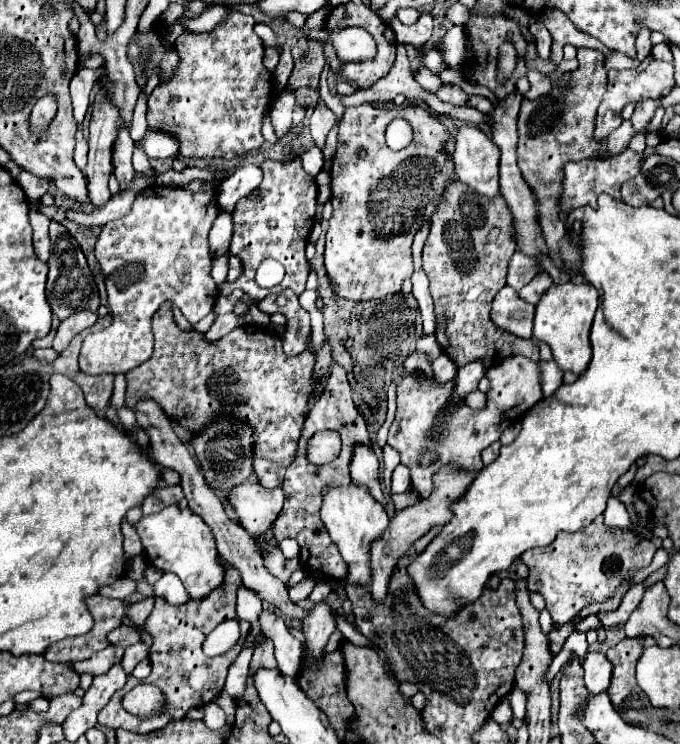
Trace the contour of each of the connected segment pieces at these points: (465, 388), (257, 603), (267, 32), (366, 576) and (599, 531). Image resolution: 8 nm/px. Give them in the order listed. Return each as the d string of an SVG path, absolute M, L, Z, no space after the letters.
M482 360L472 362L472 364L466 364L464 368L458 368L456 388L454 388L452 400L462 400L468 392L476 390L478 388L478 382L480 382L480 378L484 378L484 374L486 374L486 368L484 368L484 362Z
M240 586L238 588L238 618L248 620L252 624L250 638L260 634L260 626L258 626L258 614L260 612L262 612L262 600L258 598L258 594Z
M257 23L254 26L254 32L262 38L264 44L273 47L274 49L278 50L277 46L277 38L275 33L272 29L264 24L264 23Z
M354 482L346 486L326 486L322 492L322 512L320 518L330 532L332 542L338 546L342 558L348 564L348 578L350 584L370 586L370 544L378 540L384 534L384 528L388 526L388 514L380 502L376 502L370 492L364 486L358 486Z
M598 516L590 526L576 534L560 534L552 546L532 548L524 552L522 562L528 566L528 590L538 592L546 600L546 610L556 628L566 624L590 602L604 602L614 596L618 584L628 572L638 572L652 562L656 546L636 532L608 528Z

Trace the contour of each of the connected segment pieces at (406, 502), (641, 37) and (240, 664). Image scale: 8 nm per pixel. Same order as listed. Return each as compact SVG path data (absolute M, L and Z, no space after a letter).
M410 488L410 490L406 490L406 492L402 492L402 494L392 494L392 502L394 502L394 506L412 506L412 504L416 504L420 500L420 494L414 490L414 488Z
M642 28L642 30L638 32L638 38L636 38L636 52L638 52L638 60L640 60L640 62L648 56L650 48L652 48L650 30L648 30L648 28Z
M244 648L238 658L234 660L228 678L226 678L226 686L224 692L228 692L232 698L238 698L244 688L246 688L246 676L248 676L248 666L250 666L250 656L252 656L252 648Z

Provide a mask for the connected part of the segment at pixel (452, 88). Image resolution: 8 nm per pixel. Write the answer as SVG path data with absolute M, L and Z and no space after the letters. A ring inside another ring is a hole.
M442 82L442 88L436 90L436 96L444 102L450 102L450 104L458 104L458 106L464 106L466 100L468 100L468 94L456 86L456 84L450 84L450 82Z

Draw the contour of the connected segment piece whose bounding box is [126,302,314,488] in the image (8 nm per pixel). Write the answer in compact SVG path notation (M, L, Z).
M164 302L162 308L156 312L152 320L156 346L154 354L148 362L132 368L126 374L128 390L126 390L126 406L130 410L136 408L140 400L154 400L162 412L172 422L180 422L188 430L190 436L202 432L208 424L216 422L222 416L238 418L240 422L248 424L254 430L252 446L254 446L254 474L264 488L276 488L284 480L284 472L288 464L296 456L300 428L304 426L304 412L308 410L312 398L312 354L302 352L296 358L288 358L282 352L282 336L276 330L256 328L256 326L242 326L220 338L218 342L208 344L200 332L182 330L174 324L171 310L172 303Z

